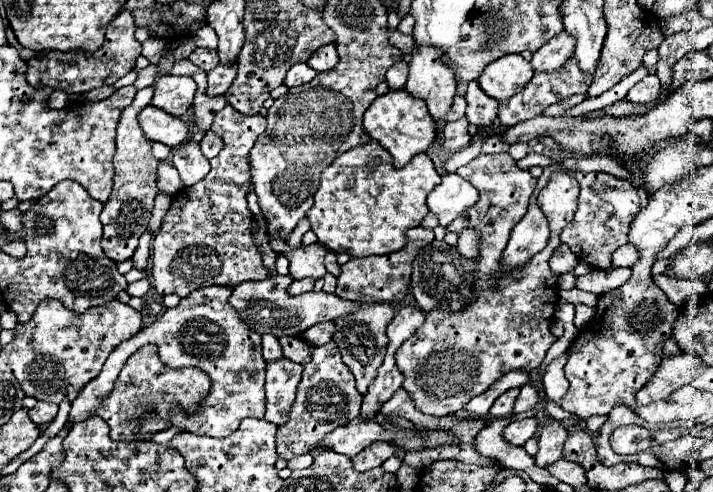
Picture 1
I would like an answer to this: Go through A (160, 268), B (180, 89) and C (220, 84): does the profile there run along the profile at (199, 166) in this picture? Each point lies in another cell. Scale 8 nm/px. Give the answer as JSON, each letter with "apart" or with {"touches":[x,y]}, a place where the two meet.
{"A":{"touches":[201,178]},"B":"apart","C":"apart"}

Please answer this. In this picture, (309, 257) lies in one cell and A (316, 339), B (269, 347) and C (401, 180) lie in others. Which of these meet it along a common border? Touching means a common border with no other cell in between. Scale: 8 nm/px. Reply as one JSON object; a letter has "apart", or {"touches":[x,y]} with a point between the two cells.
{"A":"apart","B":"apart","C":{"touches":[323,245]}}

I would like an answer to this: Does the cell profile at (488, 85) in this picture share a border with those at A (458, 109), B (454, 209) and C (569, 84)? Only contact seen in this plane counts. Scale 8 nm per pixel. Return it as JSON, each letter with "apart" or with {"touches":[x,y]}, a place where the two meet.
{"A":"apart","B":"apart","C":{"touches":[520,91]}}

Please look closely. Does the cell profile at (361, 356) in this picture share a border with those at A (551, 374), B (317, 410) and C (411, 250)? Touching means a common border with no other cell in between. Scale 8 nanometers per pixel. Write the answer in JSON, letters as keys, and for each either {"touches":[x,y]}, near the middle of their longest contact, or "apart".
{"A":"apart","B":{"touches":[344,362]},"C":{"touches":[377,302]}}

